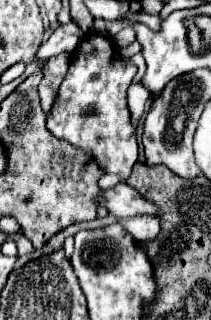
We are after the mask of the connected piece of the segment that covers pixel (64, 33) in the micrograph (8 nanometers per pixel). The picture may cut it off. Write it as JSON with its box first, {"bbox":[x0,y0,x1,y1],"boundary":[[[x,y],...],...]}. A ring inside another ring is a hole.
{"bbox":[36,23,82,59],"boundary":[[[76,23],[62,25],[62,27],[58,27],[58,29],[50,35],[48,41],[44,41],[44,43],[40,45],[40,49],[36,51],[36,53],[38,53],[36,57],[38,57],[38,59],[40,59],[40,57],[42,57],[42,59],[48,59],[48,57],[58,55],[58,53],[64,53],[64,51],[70,53],[70,51],[76,49],[80,37],[82,37],[82,29],[80,29]]]}

